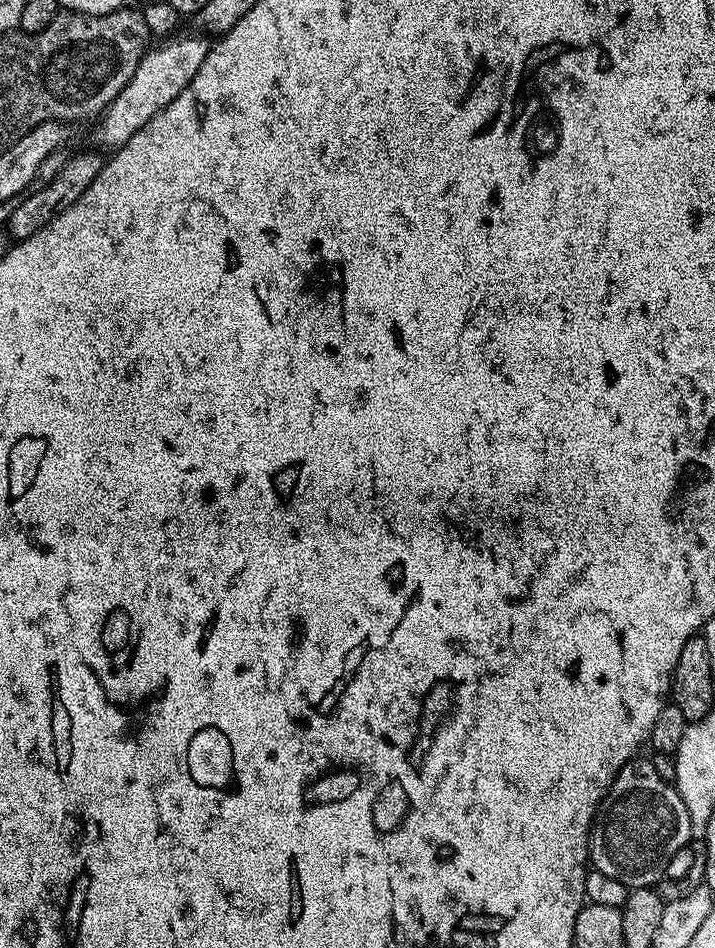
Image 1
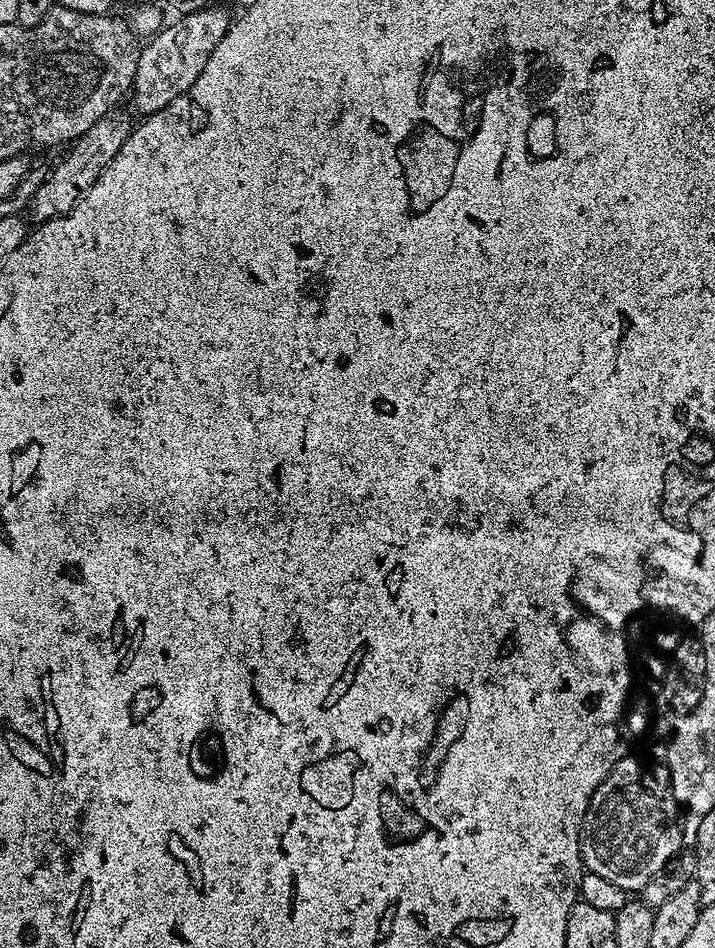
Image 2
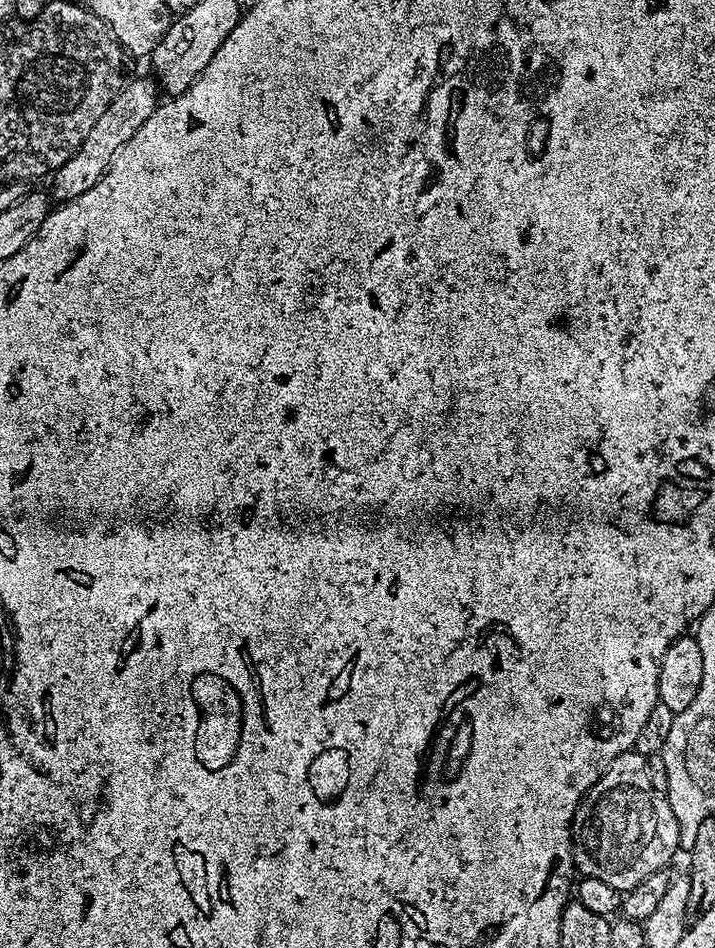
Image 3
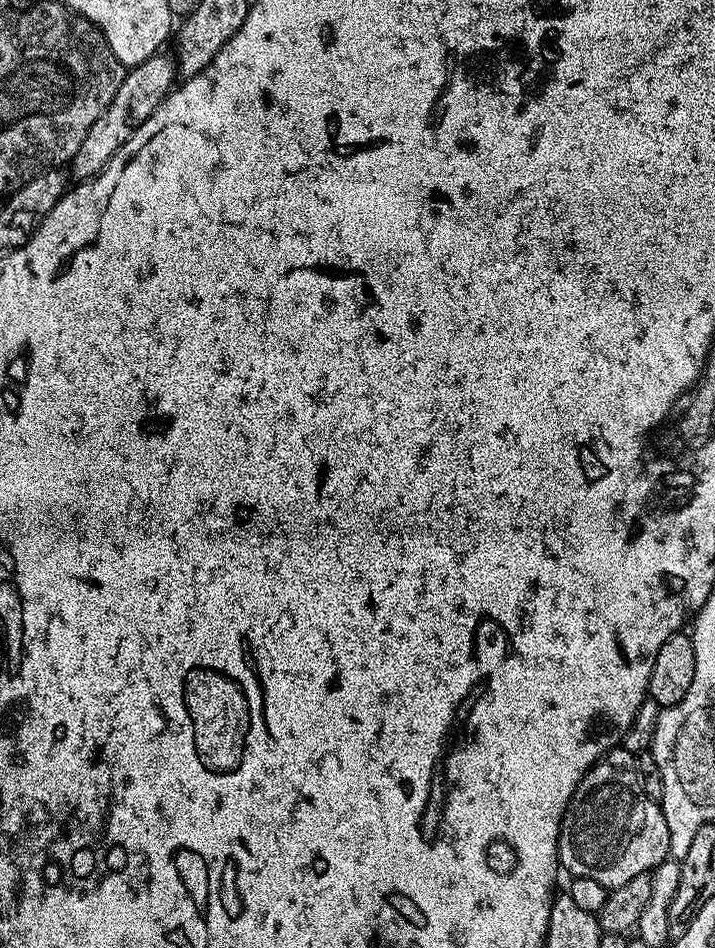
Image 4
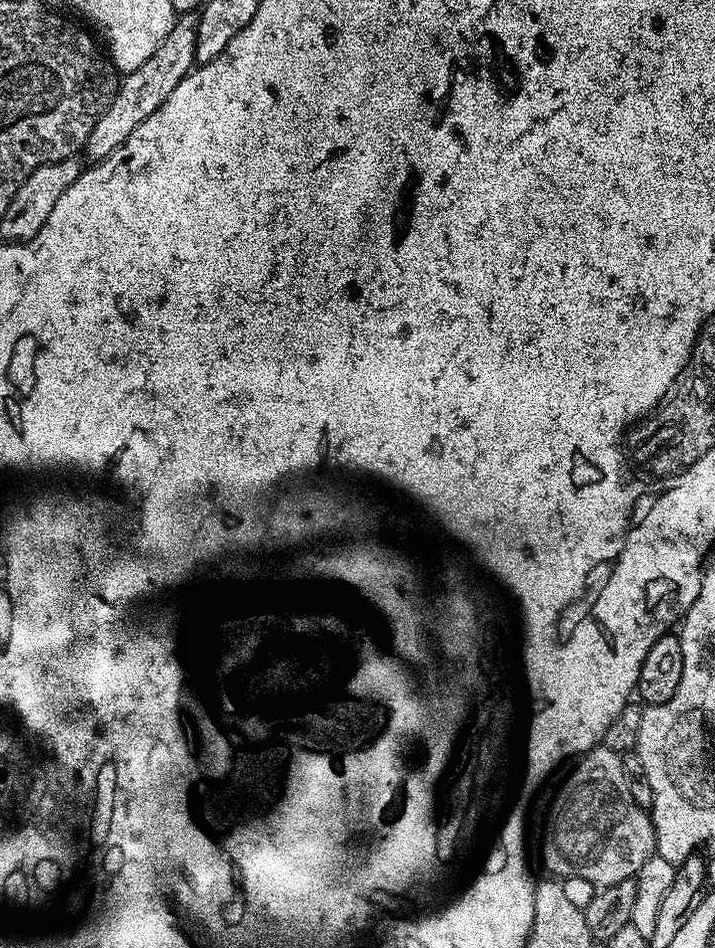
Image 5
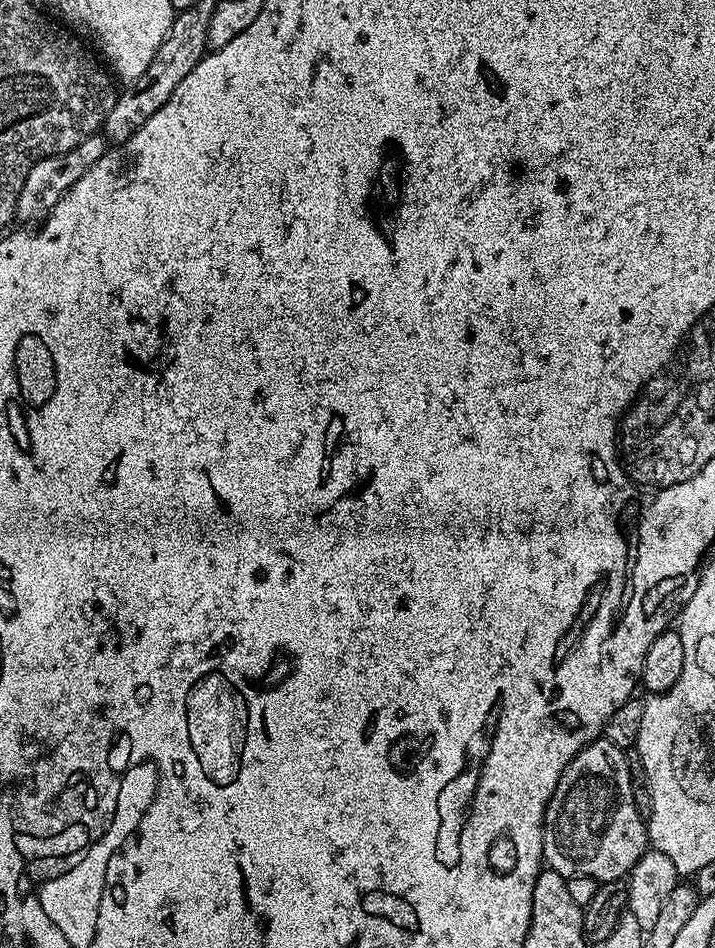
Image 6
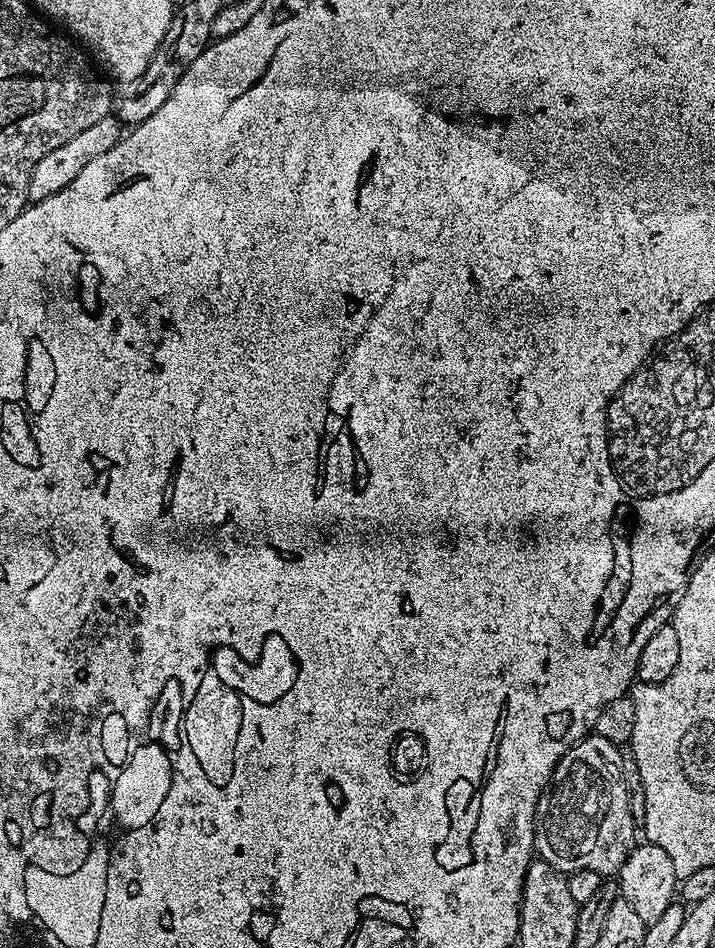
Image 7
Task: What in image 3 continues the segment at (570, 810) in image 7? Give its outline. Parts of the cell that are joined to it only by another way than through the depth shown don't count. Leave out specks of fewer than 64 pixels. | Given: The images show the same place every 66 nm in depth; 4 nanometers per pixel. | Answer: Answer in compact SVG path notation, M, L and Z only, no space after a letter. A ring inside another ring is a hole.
M635 750L618 754L618 758L608 763L602 778L598 778L598 782L594 782L592 789L584 795L571 823L572 862L579 875L599 878L622 894L638 886L642 878L650 878L650 874L665 871L672 855L681 851L678 818L674 818L674 810L670 810L667 795L650 786L650 778L646 778L648 759L647 755Z

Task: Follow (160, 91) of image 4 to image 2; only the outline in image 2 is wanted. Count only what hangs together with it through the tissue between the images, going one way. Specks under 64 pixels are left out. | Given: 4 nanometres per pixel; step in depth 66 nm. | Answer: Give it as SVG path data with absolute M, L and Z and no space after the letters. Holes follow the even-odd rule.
M109 114L103 116L98 122L94 122L94 126L90 126L90 130L86 130L86 134L82 134L77 140L72 141L70 147L65 151L69 152L56 165L51 165L48 177L44 179L42 186L38 186L38 190L30 201L33 221L36 219L36 222L43 222L52 220L56 216L65 216L67 212L74 210L74 206L78 206L78 202L82 202L86 190L90 190L90 186L94 186L94 182L98 182L102 170L106 170L106 166L110 166L114 154L118 154L118 150L122 150L126 138L134 127L133 121L128 121L126 117L120 116L117 120L114 117L115 115Z

